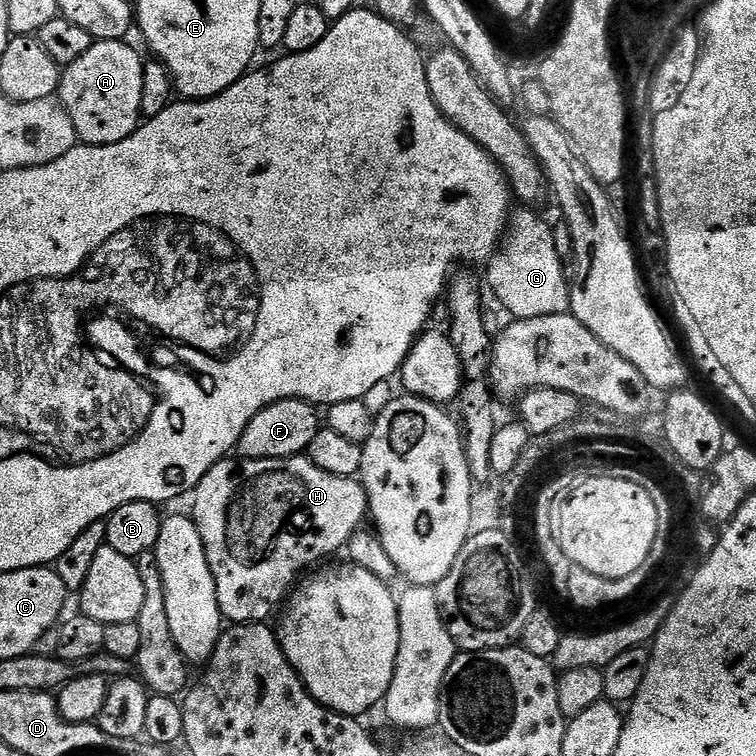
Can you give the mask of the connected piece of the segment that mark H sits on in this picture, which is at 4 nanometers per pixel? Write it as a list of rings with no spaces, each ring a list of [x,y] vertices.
[[[304,454],[287,456],[285,460],[232,459],[233,458],[225,458],[218,461],[218,463],[204,475],[202,482],[195,488],[194,495],[191,497],[193,500],[190,515],[192,519],[196,521],[196,529],[202,538],[202,546],[206,550],[208,565],[214,574],[214,586],[218,594],[218,606],[220,607],[221,617],[223,617],[225,621],[231,622],[233,625],[259,624],[267,621],[269,619],[267,616],[270,615],[272,611],[275,613],[277,609],[285,603],[286,597],[293,591],[294,585],[309,569],[324,562],[319,562],[319,560],[324,560],[327,556],[334,555],[339,548],[340,551],[347,549],[348,541],[351,540],[356,532],[361,531],[363,524],[360,523],[366,520],[366,517],[369,515],[368,495],[364,493],[364,486],[360,483],[359,479],[350,476],[326,474],[326,470],[318,470],[318,466],[314,466],[314,462],[308,459],[307,455]]]

